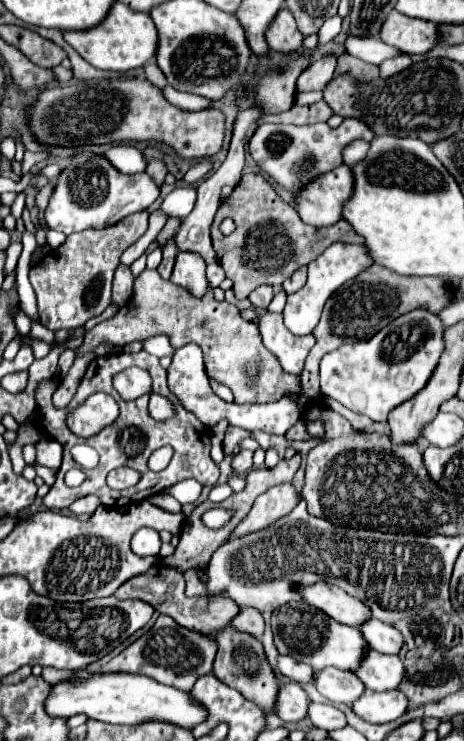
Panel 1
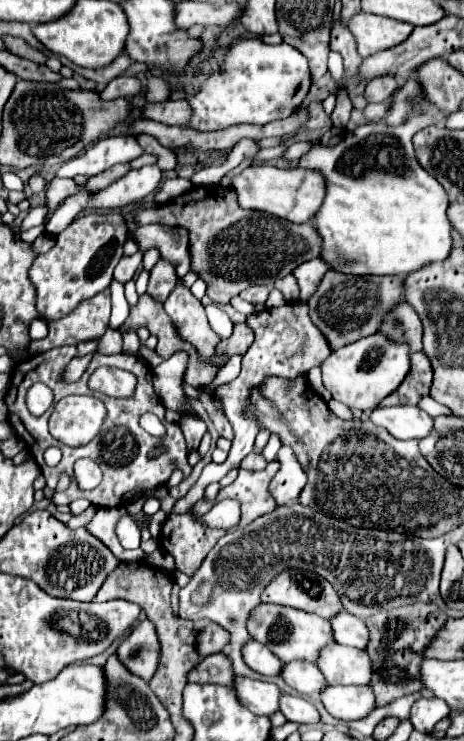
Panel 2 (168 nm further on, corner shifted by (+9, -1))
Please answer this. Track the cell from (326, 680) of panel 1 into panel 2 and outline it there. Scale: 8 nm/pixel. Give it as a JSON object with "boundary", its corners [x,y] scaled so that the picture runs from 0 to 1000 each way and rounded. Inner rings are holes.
{"boundary":[[[657,891],[610,896],[606,912],[627,928],[636,928],[653,939],[683,942],[705,928],[705,915],[696,912],[696,907],[679,896]]]}

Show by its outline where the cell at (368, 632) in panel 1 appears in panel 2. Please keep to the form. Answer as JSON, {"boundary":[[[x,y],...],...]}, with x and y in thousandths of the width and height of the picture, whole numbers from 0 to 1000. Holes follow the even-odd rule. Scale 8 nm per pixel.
{"boundary":[[[735,826],[722,834],[713,834],[722,866],[739,872],[761,872],[761,874],[787,874],[795,869],[795,848],[782,837],[765,834],[752,826]]]}

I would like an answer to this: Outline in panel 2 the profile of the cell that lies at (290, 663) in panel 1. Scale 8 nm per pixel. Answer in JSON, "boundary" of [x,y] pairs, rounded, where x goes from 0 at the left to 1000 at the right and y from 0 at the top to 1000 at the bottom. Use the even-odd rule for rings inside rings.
{"boundary":[[[550,864],[532,866],[532,872],[524,874],[524,885],[528,885],[532,899],[558,910],[601,912],[610,904],[610,893],[601,893],[601,888],[593,888],[593,883],[584,883],[584,877],[575,877],[575,872],[567,872]]]}

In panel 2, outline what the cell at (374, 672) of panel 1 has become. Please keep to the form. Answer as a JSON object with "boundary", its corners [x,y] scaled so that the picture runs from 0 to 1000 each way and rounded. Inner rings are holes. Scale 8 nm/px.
{"boundary":[[[705,872],[688,885],[683,899],[696,904],[709,923],[800,923],[804,893],[787,877],[752,872]]]}

